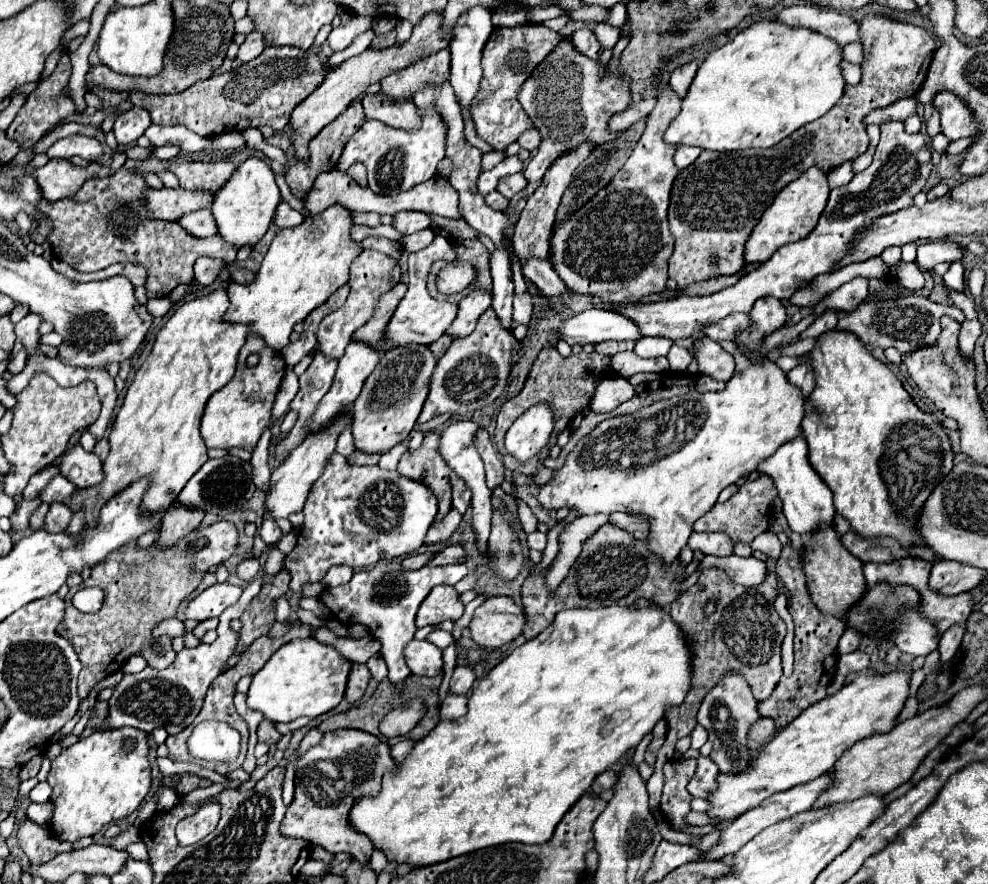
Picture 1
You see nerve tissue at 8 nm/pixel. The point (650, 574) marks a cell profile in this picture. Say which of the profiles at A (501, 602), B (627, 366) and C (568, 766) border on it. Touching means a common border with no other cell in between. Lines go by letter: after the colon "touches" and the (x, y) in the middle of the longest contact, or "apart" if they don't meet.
A: touches (524, 617)
B: apart
C: touches (599, 608)

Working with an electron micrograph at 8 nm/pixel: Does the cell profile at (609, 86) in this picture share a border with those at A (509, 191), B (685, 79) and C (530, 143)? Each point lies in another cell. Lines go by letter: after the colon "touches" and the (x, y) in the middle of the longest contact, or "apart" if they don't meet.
A: touches (525, 177)
B: apart
C: touches (540, 136)

